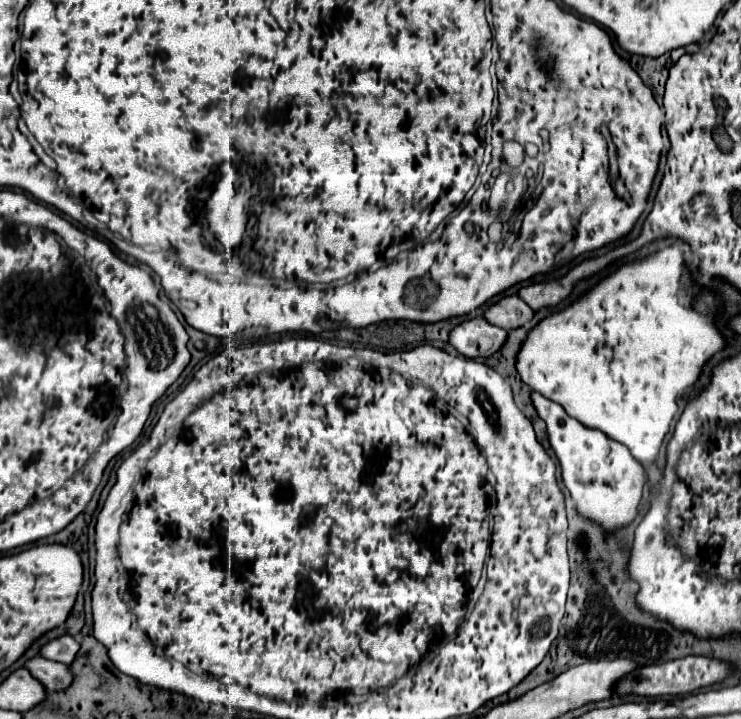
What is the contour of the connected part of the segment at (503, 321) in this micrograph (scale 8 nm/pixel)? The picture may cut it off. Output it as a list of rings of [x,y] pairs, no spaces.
[[[507,296],[507,298],[499,300],[497,304],[493,304],[491,308],[487,308],[487,312],[485,312],[485,318],[491,324],[497,324],[505,330],[519,328],[519,326],[531,322],[533,316],[535,316],[535,312],[519,296]]]

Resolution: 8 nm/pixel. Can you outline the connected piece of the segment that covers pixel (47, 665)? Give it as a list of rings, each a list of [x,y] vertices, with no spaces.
[[[35,656],[27,662],[27,670],[45,684],[47,690],[65,690],[73,682],[73,672],[69,666],[47,660],[43,656]]]

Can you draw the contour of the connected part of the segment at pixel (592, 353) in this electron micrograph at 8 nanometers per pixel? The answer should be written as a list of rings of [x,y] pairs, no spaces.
[[[665,248],[645,260],[621,266],[591,288],[577,304],[551,314],[529,332],[517,354],[521,380],[535,392],[561,404],[569,416],[587,428],[597,428],[609,438],[623,442],[639,462],[655,462],[677,412],[677,402],[697,382],[705,360],[723,348],[723,338],[717,334],[715,322],[721,300],[703,288],[691,294],[683,292],[681,280],[683,254],[677,248]]]

